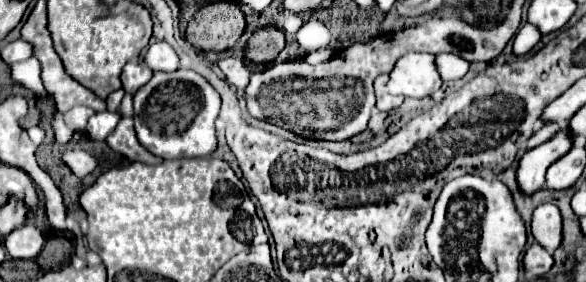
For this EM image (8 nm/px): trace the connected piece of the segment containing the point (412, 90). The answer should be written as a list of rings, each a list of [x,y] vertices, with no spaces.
[[[409,52],[395,62],[389,76],[393,94],[401,94],[405,98],[425,98],[441,88],[433,54]]]

